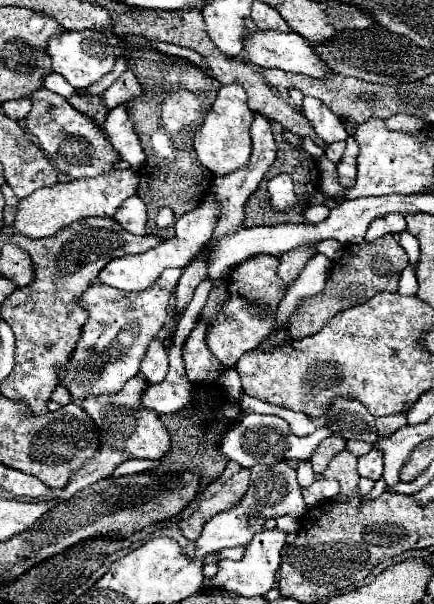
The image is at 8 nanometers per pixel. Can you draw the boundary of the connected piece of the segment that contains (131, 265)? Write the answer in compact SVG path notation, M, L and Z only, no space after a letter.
M210 192L204 202L200 206L196 206L196 210L184 214L182 218L176 220L176 238L166 240L162 244L158 244L156 248L144 252L144 254L136 254L136 256L122 256L112 260L98 276L98 280L102 284L108 284L112 288L118 290L144 290L151 286L158 277L166 270L166 268L184 268L192 262L192 258L202 250L202 246L212 238L214 226L218 220L218 200L216 196Z

